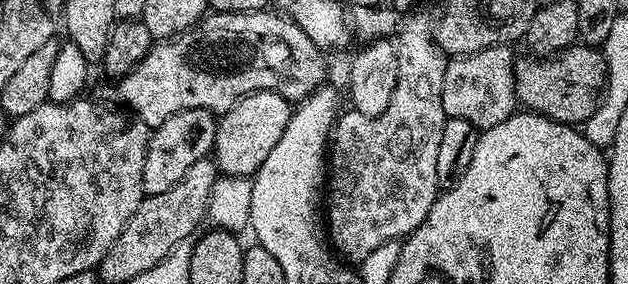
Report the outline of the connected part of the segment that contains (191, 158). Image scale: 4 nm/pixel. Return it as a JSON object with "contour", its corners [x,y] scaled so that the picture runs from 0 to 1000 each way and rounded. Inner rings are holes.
{"contour":[[[290,384],[263,433],[256,433],[240,472],[240,500],[231,546],[231,602],[228,606],[228,673],[236,694],[256,687],[256,673],[269,673],[269,658],[282,658],[288,630],[320,556],[331,549],[342,521],[344,401],[330,384]]]}

